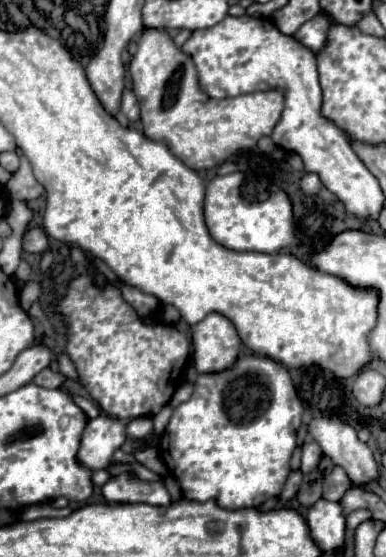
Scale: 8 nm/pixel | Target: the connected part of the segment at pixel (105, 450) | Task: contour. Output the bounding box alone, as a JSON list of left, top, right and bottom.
[79,415,125,471]

